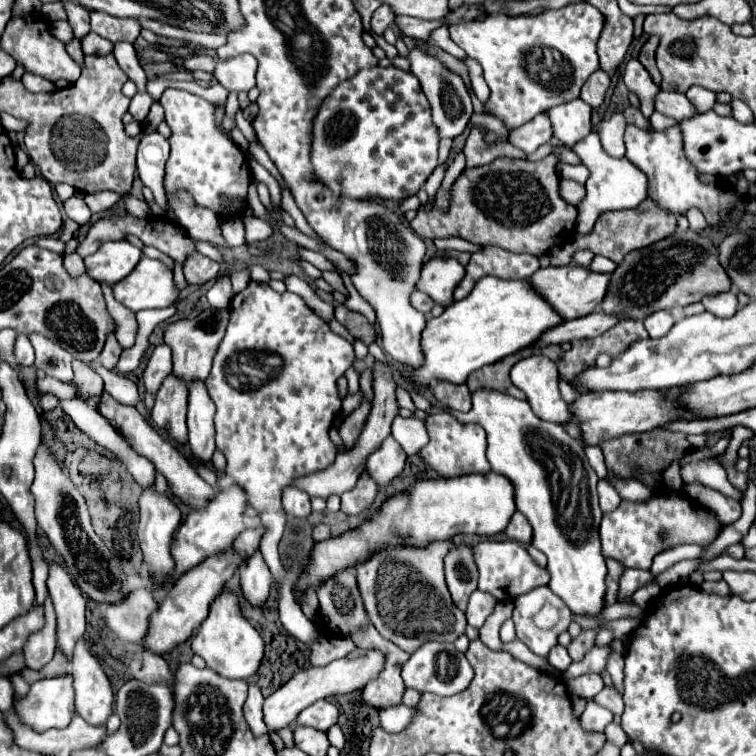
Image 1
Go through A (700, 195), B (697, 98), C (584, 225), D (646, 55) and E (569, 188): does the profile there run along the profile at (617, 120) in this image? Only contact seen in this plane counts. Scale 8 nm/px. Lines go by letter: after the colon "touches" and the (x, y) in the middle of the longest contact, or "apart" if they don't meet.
A: touches (623, 141)
B: apart
C: touches (605, 149)
D: apart
E: apart

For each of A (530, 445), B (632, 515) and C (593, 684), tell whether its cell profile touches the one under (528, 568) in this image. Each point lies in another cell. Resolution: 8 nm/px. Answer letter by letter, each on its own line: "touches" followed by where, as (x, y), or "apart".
A: touches (549, 576)
B: apart
C: apart

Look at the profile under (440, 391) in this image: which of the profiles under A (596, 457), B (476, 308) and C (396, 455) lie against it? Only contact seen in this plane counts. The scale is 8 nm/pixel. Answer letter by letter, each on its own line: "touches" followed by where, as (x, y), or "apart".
A: apart
B: touches (448, 382)
C: apart

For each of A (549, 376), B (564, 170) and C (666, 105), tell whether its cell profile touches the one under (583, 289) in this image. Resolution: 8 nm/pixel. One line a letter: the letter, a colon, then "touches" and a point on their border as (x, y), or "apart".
A: apart
B: apart
C: apart

